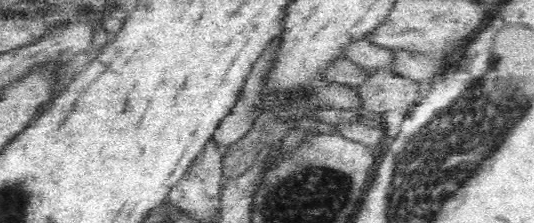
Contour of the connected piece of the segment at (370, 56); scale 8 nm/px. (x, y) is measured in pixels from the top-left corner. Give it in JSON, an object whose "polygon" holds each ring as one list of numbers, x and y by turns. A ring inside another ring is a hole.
{"polygon":[[365,39,353,40,349,42,343,50,341,56,366,70,377,70,377,68,387,68,391,70,394,58,394,49,381,48,371,41]]}

